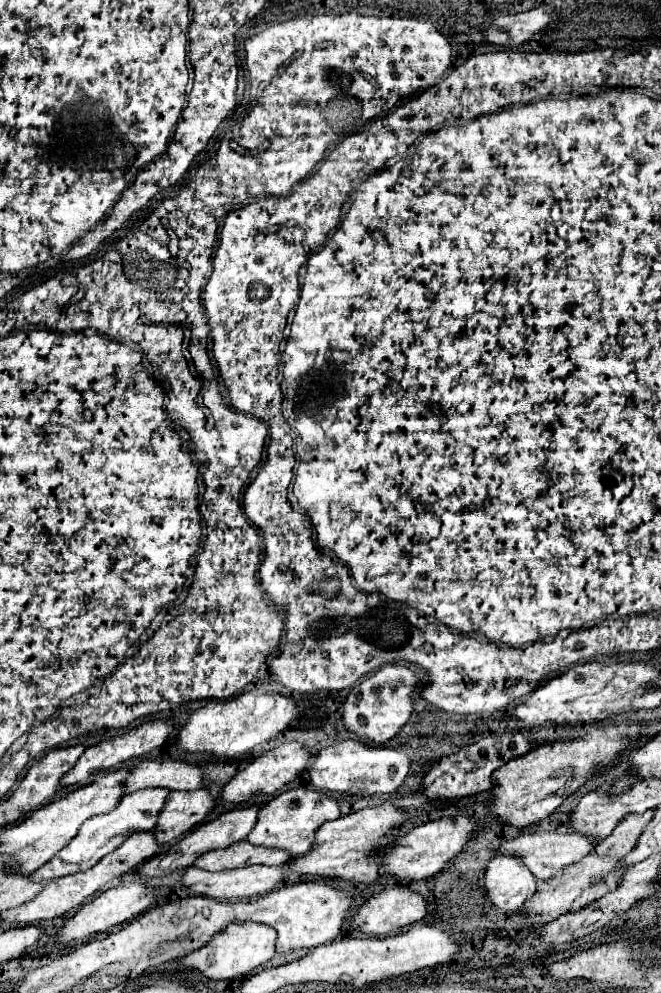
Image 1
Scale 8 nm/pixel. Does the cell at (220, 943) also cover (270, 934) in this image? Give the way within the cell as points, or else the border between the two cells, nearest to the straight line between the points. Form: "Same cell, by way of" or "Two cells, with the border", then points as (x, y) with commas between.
Same cell, by way of (245, 935)

